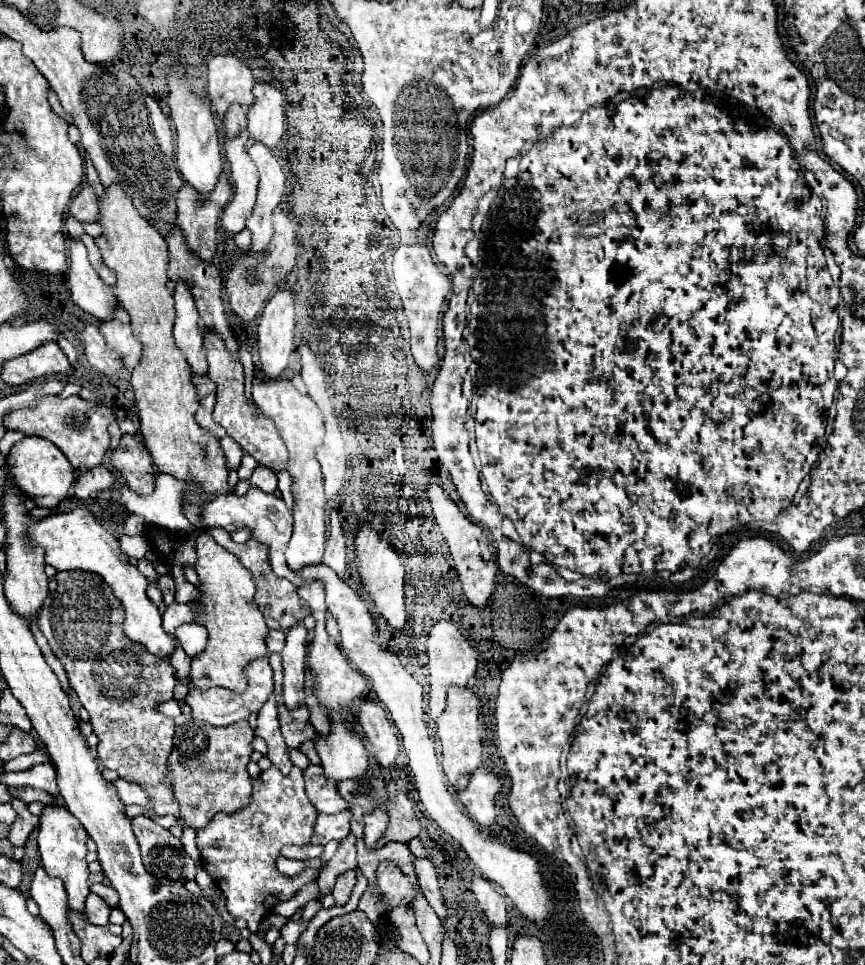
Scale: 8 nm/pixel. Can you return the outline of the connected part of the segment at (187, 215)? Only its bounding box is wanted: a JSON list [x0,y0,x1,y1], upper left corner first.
[176,173,232,263]

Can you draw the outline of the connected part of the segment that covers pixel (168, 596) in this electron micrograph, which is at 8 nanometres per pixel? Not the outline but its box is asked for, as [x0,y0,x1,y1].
[156,575,176,605]

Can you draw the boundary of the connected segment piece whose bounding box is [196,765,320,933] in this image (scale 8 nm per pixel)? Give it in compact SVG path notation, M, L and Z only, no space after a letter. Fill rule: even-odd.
M292 765L290 773L282 775L278 767L270 767L268 771L262 771L258 779L252 779L252 799L248 807L232 815L218 813L208 827L198 831L196 845L202 853L202 867L224 893L228 911L236 919L244 919L252 933L258 931L260 921L268 917L276 905L290 901L298 895L302 885L308 885L318 877L318 869L304 869L302 873L288 877L276 867L276 859L284 845L310 845L316 815L318 813L304 793L302 769ZM230 897L236 897L236 903L230 903Z

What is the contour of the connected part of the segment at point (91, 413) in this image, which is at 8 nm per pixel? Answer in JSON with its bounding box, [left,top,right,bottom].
[4,395,114,469]

